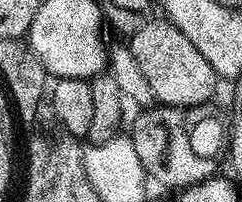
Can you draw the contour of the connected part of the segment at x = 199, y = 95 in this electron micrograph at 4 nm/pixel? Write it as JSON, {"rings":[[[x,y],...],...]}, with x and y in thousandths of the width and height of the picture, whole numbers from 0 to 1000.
{"rings":[[[612,104],[599,129],[570,139],[562,168],[541,173],[537,233],[657,520],[773,535],[880,500],[872,485],[893,446],[901,371],[884,337],[868,337],[851,277],[835,277],[835,257],[785,218],[785,193],[715,109]]]}

